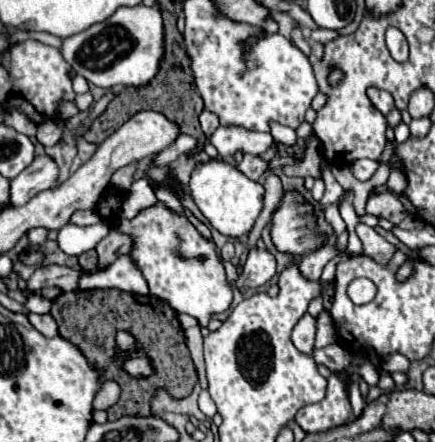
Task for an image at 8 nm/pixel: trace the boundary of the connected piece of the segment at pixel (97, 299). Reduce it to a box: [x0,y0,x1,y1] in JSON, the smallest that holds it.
[51,289,197,421]

